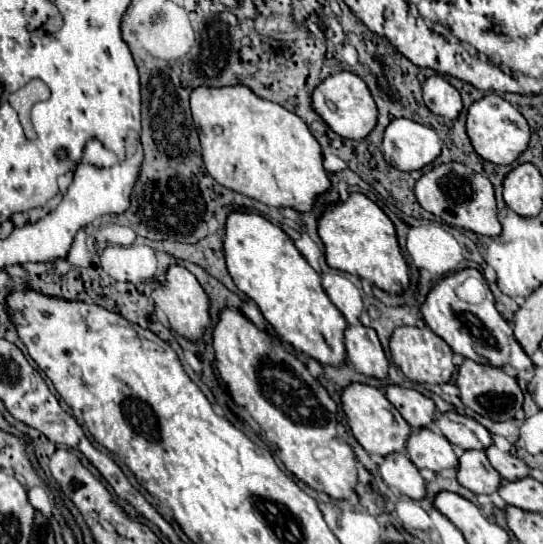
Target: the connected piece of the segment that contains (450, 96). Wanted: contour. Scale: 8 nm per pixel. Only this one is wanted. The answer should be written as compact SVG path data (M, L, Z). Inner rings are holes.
M431 76L425 80L423 100L435 116L441 116L445 120L455 120L463 110L459 92L441 76Z

